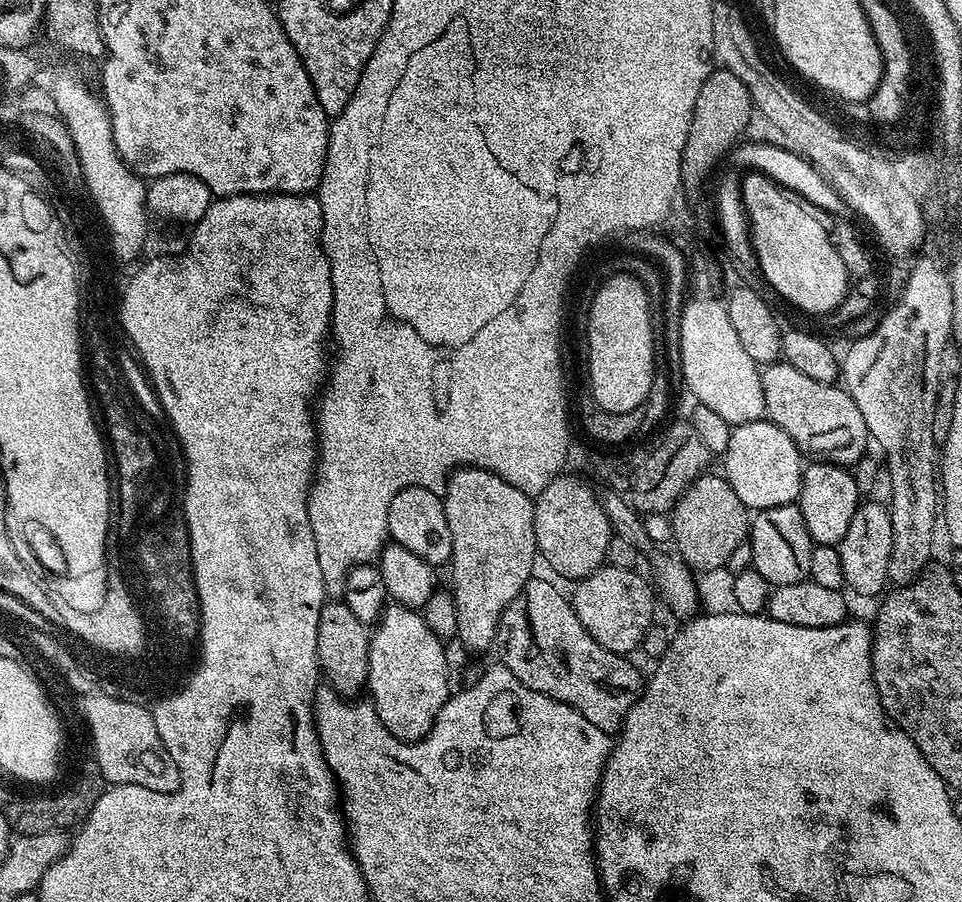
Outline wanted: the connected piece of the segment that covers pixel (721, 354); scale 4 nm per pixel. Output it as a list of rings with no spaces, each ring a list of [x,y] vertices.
[[[695,297],[689,299],[681,310],[681,370],[684,373],[683,387],[692,391],[693,401],[702,406],[710,406],[730,425],[745,424],[765,419],[764,391],[762,390],[761,369],[742,350],[742,341],[734,330],[734,322],[728,317],[728,306],[723,299]]]

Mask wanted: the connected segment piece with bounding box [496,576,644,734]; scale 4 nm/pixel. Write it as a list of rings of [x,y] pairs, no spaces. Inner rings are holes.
[[[539,576],[529,579],[517,598],[503,612],[496,639],[496,650],[499,650],[502,658],[501,665],[510,670],[524,686],[562,701],[563,704],[571,704],[588,722],[609,734],[617,733],[623,727],[626,714],[643,692],[644,676],[629,661],[631,659],[606,650],[598,643],[582,626],[571,599],[566,594],[564,596],[550,581]]]

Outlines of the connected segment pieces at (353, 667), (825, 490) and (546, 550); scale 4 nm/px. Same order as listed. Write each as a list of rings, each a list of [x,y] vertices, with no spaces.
[[[343,602],[325,603],[322,614],[318,618],[318,646],[316,647],[316,663],[327,687],[333,688],[339,696],[356,698],[365,691],[368,683],[368,646],[369,625],[359,621],[350,612],[350,607]]]
[[[812,462],[805,467],[800,480],[798,507],[813,545],[839,545],[850,526],[850,518],[854,518],[861,503],[862,493],[847,467],[827,462]]]
[[[561,474],[552,479],[550,486],[534,497],[534,538],[536,550],[541,561],[544,560],[564,580],[579,582],[595,572],[605,563],[608,555],[608,543],[612,541],[613,530],[607,520],[606,510],[601,504],[597,489],[594,490],[584,480],[576,476]]]

